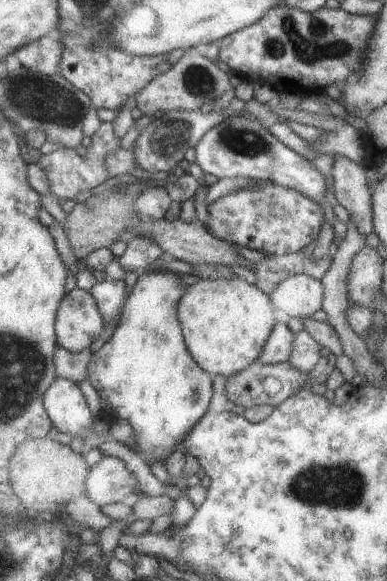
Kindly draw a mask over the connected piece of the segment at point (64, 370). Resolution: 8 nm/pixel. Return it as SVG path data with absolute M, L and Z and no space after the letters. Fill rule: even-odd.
M57 345L54 351L55 375L74 381L76 385L80 385L84 380L88 381L88 363L91 354L90 348L74 353Z

